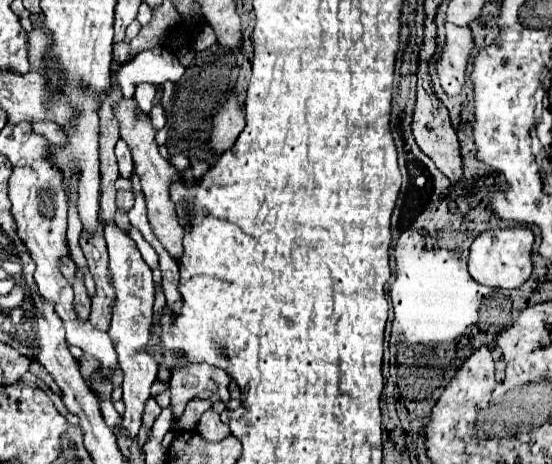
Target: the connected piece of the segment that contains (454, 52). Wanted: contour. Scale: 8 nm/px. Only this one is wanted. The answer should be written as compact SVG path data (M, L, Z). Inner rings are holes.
M446 23L446 45L438 59L438 77L448 95L460 95L464 87L466 69L474 51L474 37L468 27Z

